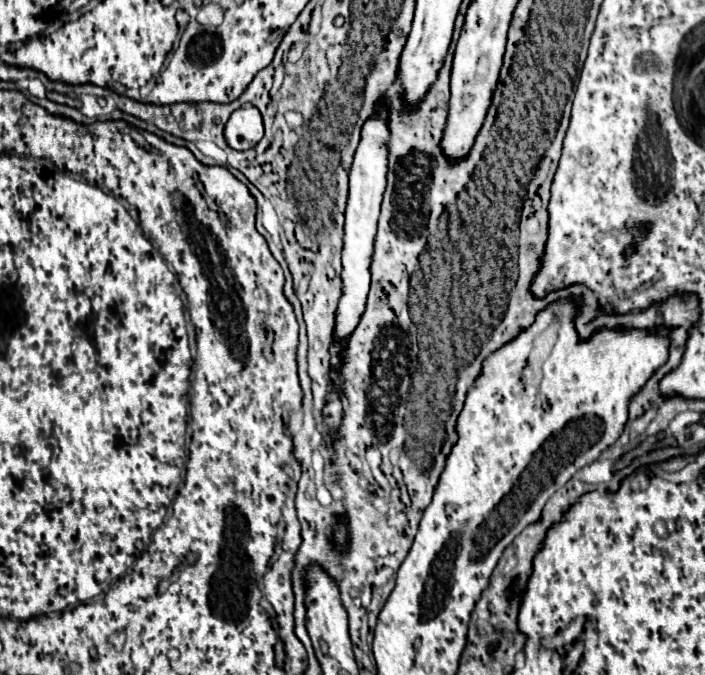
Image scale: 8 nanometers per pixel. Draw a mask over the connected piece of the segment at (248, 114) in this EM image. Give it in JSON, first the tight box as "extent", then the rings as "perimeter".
{"extent":[224,104,264,150],"perimeter":[[[246,104],[244,108],[238,108],[230,116],[224,134],[226,134],[228,144],[234,150],[254,148],[264,136],[264,124],[262,124],[260,110],[252,104]]]}

